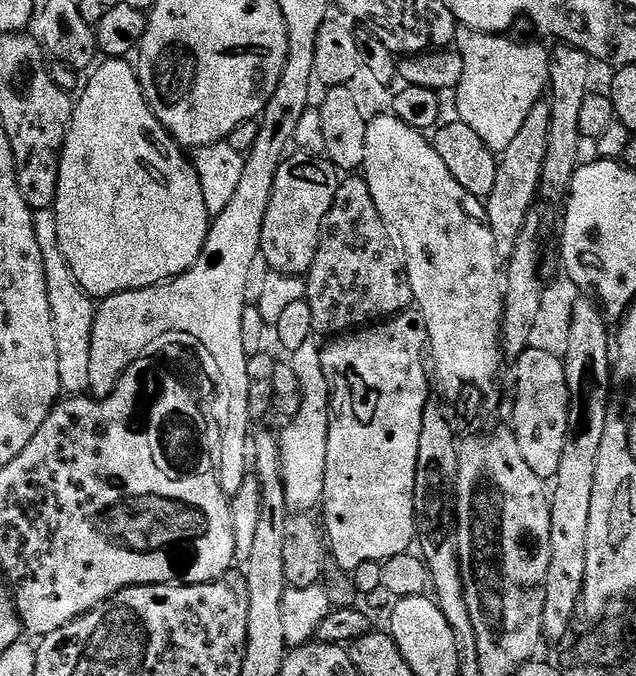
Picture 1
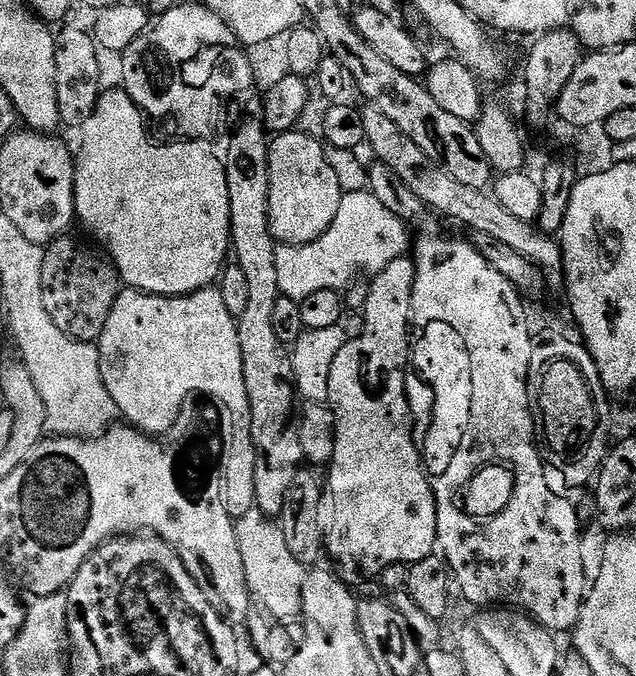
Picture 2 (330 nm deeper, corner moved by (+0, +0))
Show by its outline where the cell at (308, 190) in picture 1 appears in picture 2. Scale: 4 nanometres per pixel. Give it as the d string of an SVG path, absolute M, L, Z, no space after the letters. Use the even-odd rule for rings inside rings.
M300 131L281 132L268 146L270 230L280 244L309 244L322 238L345 194L326 158L325 145Z

